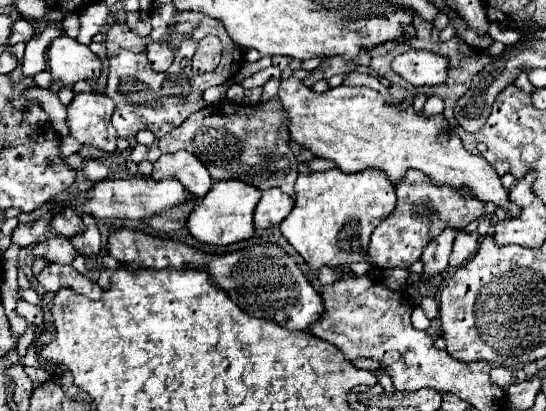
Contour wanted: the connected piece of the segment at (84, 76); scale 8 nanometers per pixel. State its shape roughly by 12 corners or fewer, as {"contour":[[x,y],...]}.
{"contour":[[69,36],[49,44],[53,92],[95,80],[101,60]]}

